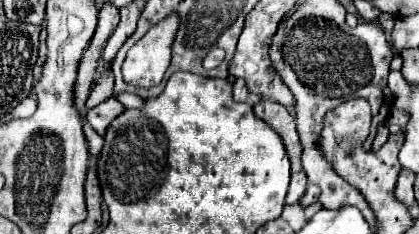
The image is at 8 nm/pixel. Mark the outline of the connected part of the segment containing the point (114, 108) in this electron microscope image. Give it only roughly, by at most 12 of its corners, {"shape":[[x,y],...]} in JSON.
{"shape":[[117,98],[89,110],[89,122],[101,136],[121,112]]}

